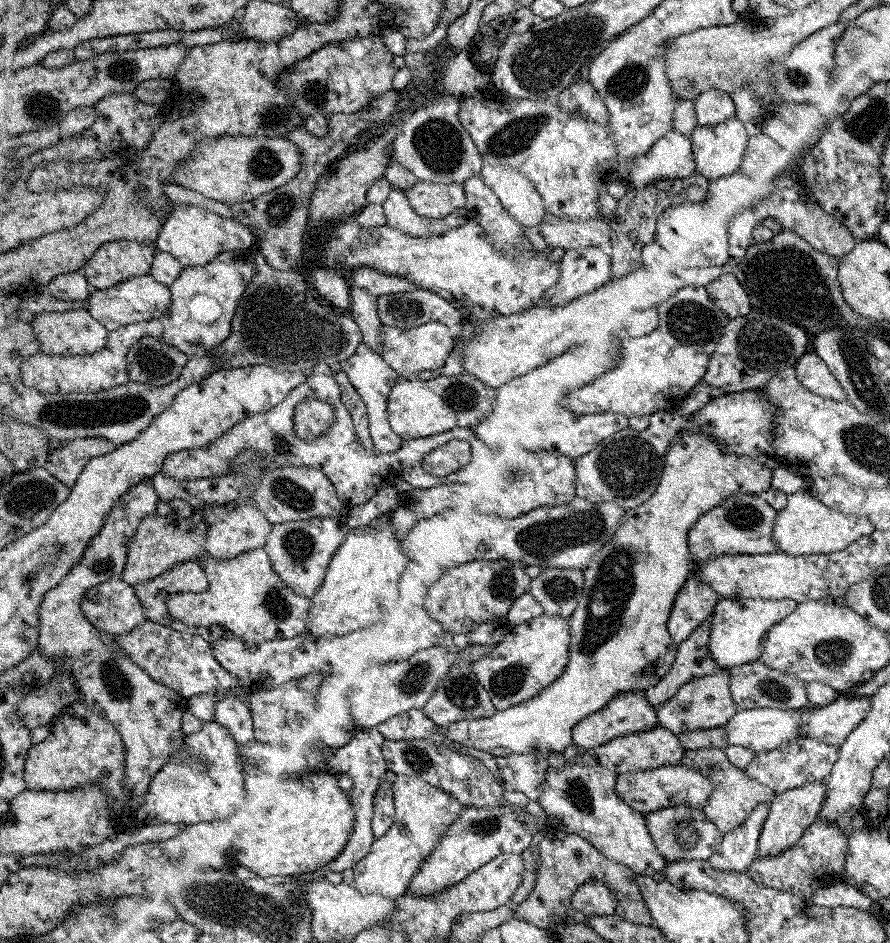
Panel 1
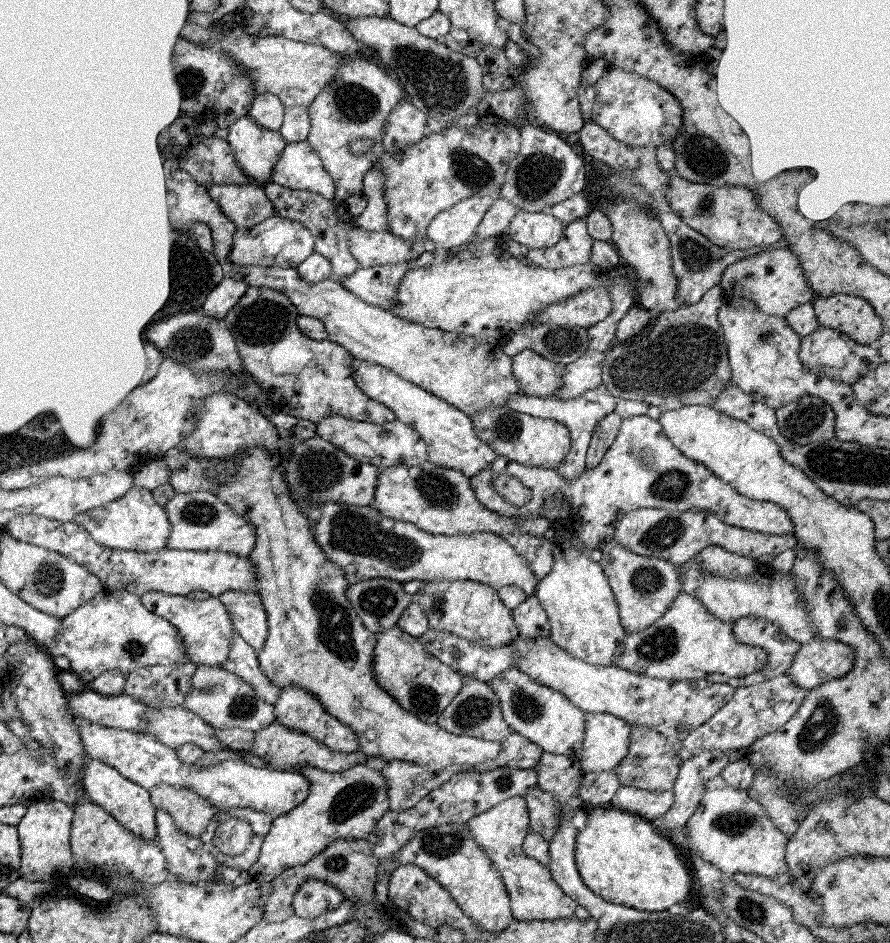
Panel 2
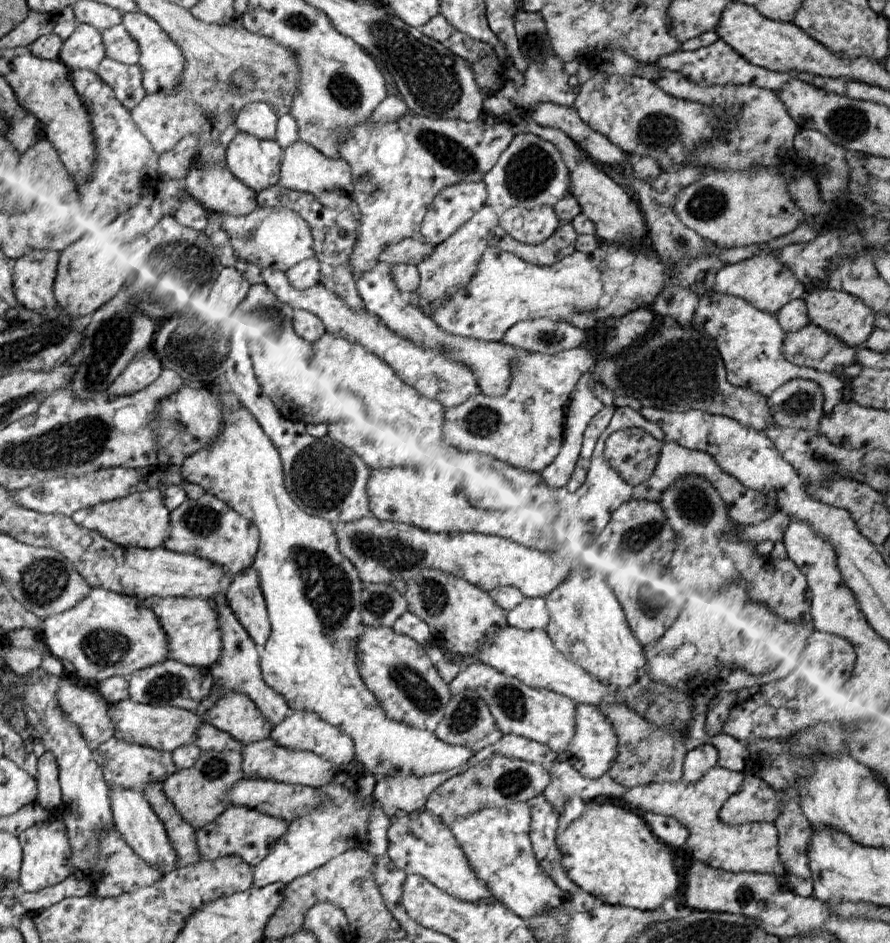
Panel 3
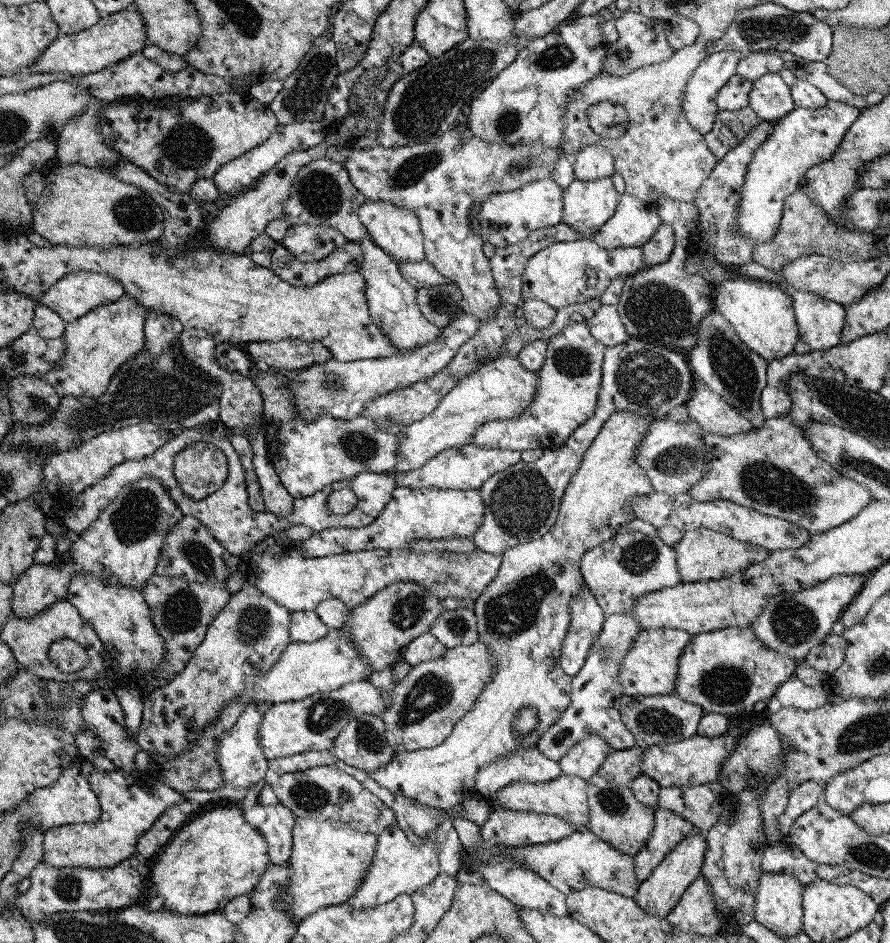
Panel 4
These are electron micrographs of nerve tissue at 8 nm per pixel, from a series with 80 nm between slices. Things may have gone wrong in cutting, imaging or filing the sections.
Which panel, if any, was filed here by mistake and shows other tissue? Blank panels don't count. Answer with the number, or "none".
none

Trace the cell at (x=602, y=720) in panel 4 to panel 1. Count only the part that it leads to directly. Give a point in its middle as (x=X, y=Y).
(x=693, y=659)

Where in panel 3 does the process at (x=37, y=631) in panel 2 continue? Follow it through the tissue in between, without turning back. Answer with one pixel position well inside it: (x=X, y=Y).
(x=10, y=615)

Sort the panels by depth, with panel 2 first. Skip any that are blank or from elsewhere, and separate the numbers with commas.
2, 1, 3, 4

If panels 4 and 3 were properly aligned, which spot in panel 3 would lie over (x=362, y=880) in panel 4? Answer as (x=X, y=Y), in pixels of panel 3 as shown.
(x=456, y=862)

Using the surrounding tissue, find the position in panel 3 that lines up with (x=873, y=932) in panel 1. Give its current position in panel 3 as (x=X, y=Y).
(x=43, y=922)

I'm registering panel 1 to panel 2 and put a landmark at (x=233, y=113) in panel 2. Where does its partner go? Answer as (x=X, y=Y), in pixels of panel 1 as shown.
(x=747, y=106)

